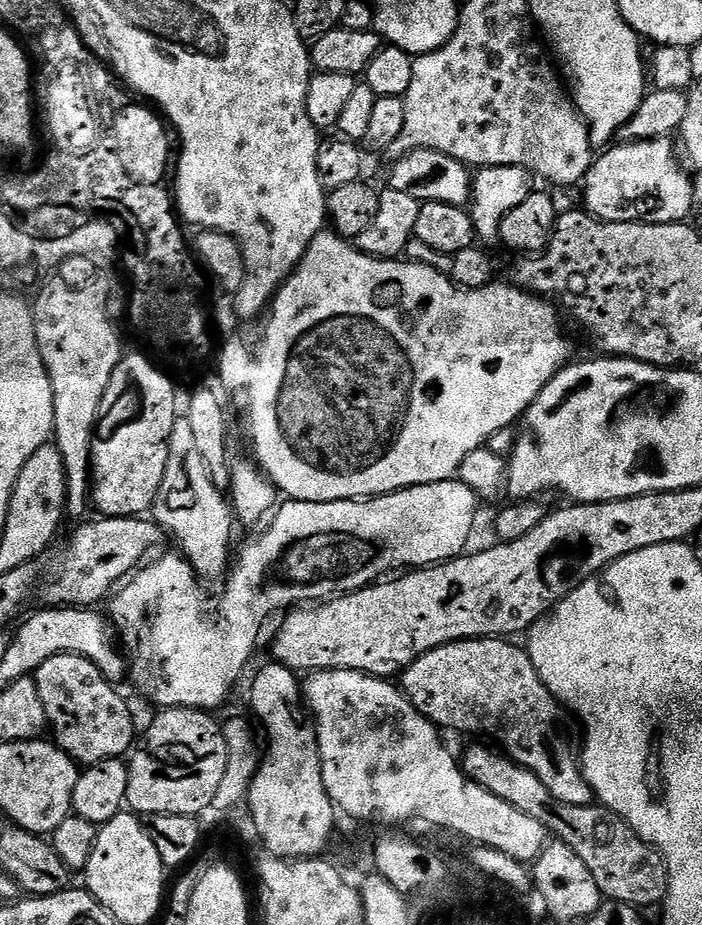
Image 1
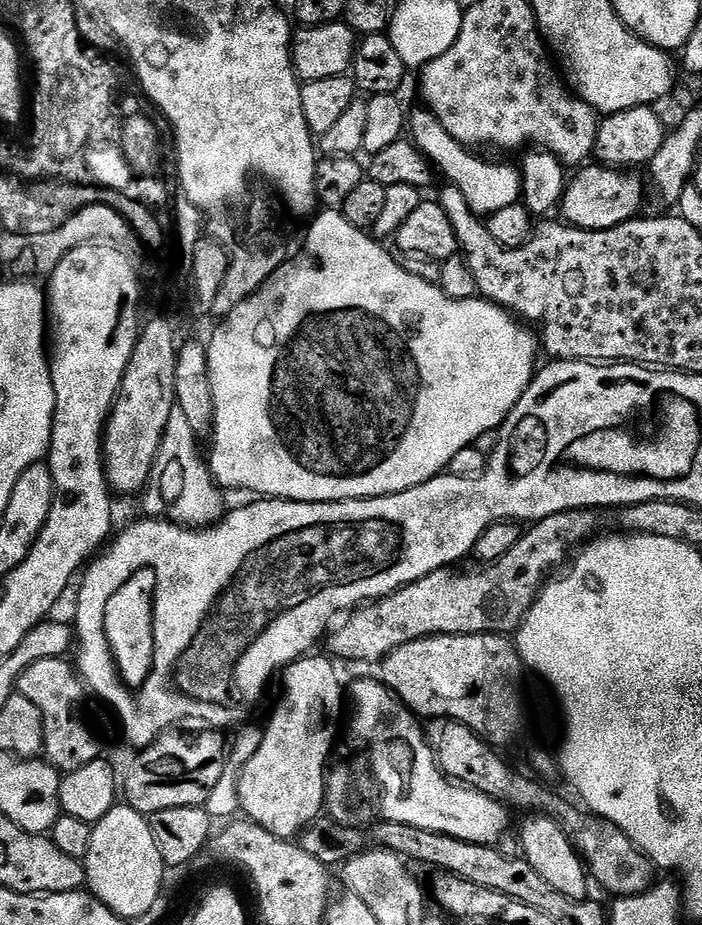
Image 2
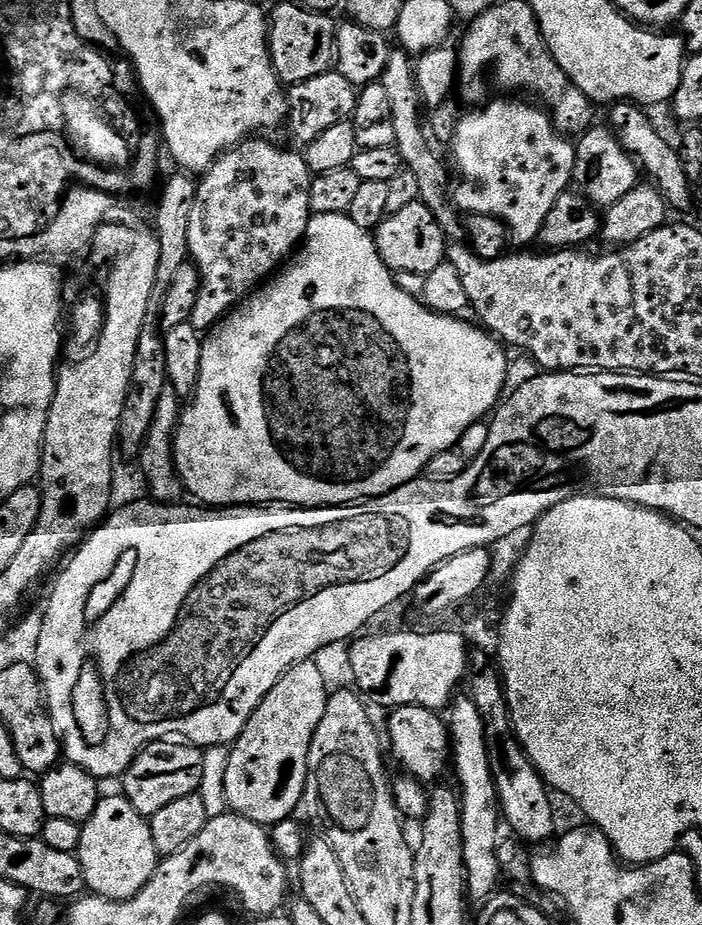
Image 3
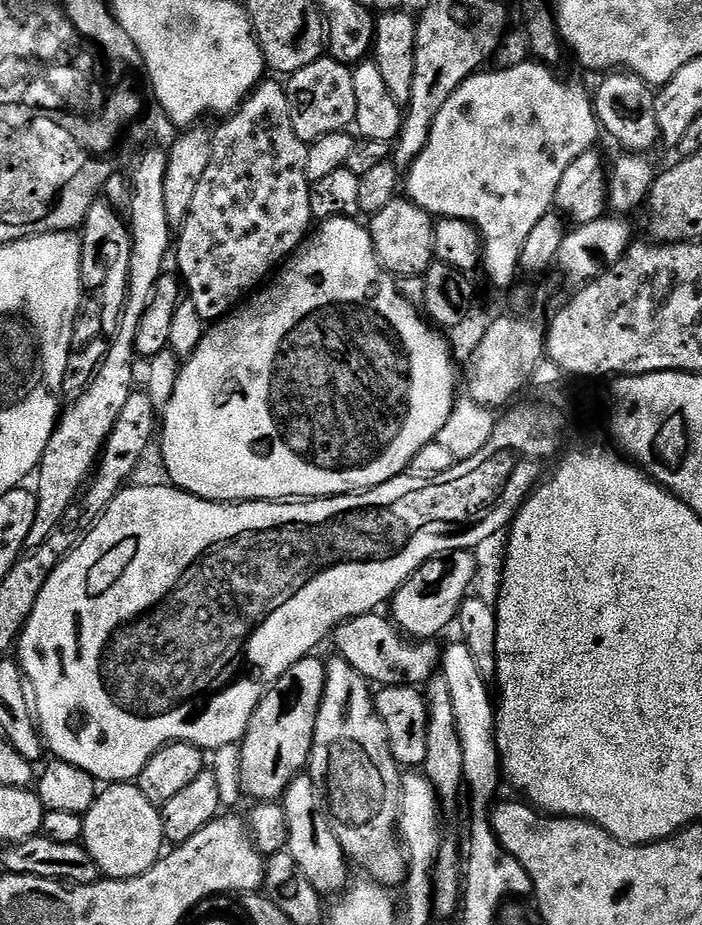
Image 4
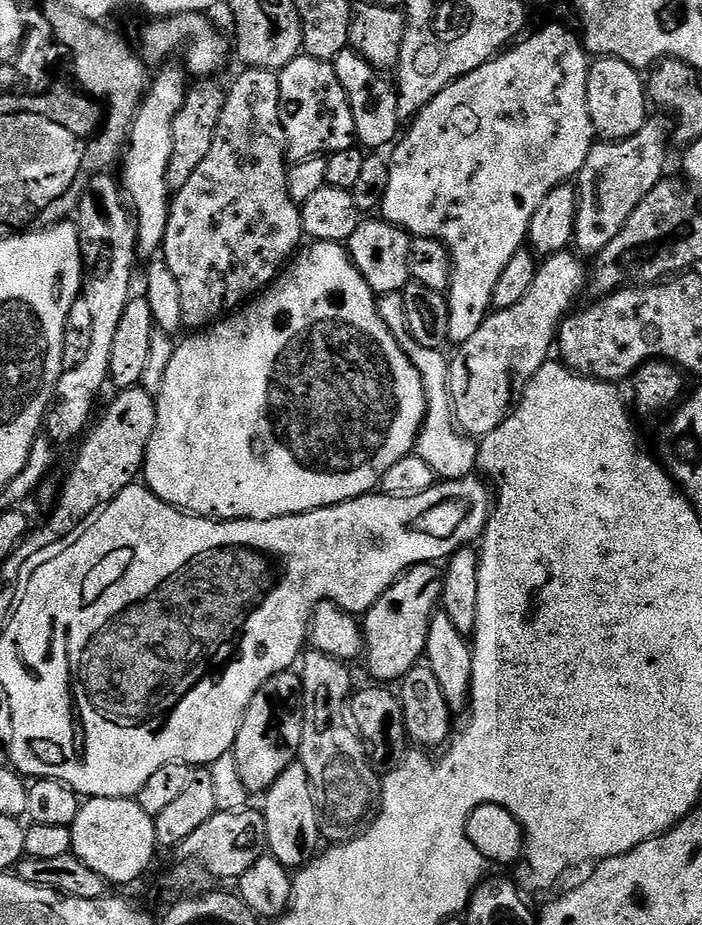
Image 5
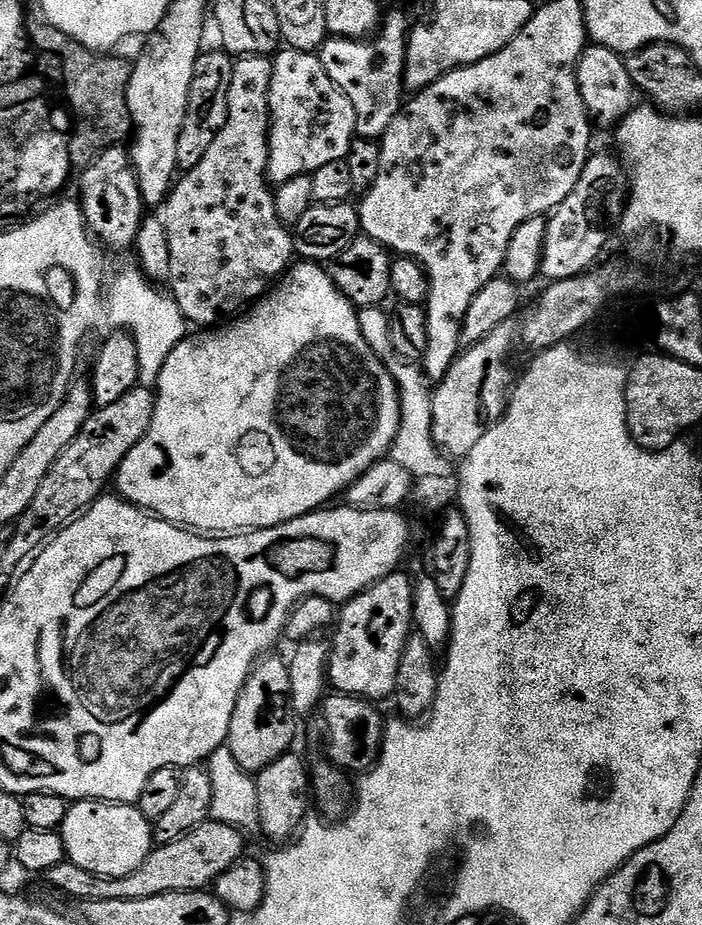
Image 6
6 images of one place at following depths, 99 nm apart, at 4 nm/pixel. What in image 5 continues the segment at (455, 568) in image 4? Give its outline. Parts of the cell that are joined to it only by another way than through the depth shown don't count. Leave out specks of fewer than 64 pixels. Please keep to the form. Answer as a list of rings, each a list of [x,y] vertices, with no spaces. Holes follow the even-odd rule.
[[[439,563],[415,564],[407,572],[403,572],[393,584],[370,606],[362,616],[364,633],[363,659],[368,659],[368,672],[376,682],[399,682],[414,665],[421,663],[424,647],[428,637],[428,621],[432,613],[437,611],[440,595],[444,593],[444,574]]]

